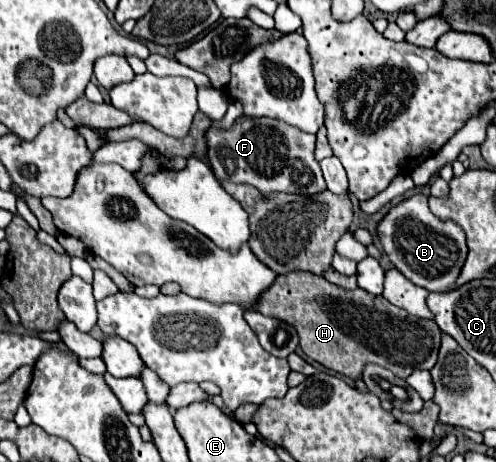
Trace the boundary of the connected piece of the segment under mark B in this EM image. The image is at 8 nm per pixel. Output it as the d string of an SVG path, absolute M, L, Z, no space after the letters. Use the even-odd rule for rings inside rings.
M417 193L399 205L395 205L385 219L377 227L379 239L383 243L385 253L389 255L391 263L415 285L425 287L429 291L441 293L447 291L449 285L461 273L461 267L467 257L465 233L463 229L451 219L439 219L429 211L427 195Z

